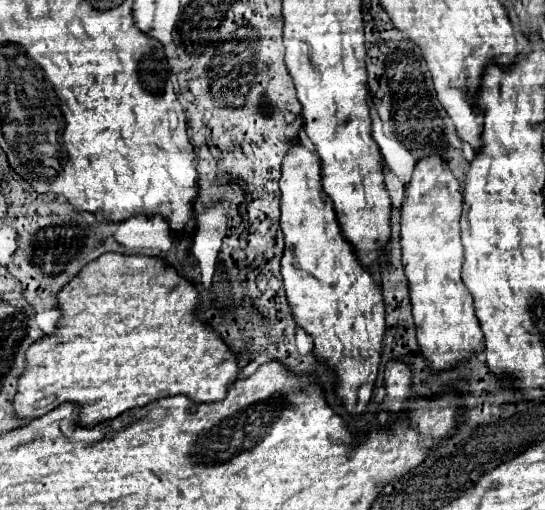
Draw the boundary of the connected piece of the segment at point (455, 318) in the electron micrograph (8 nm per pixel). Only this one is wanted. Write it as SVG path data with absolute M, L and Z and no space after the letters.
M440 156L420 158L414 166L412 180L404 188L404 204L400 210L400 246L402 246L402 266L408 280L412 316L416 324L420 352L432 362L430 364L432 370L446 370L450 366L456 366L458 360L482 348L480 344L482 332L478 318L474 314L474 300L460 276L464 260L464 250L460 244L460 226L458 226L460 208L462 208L460 182L452 174L448 162L442 160Z

